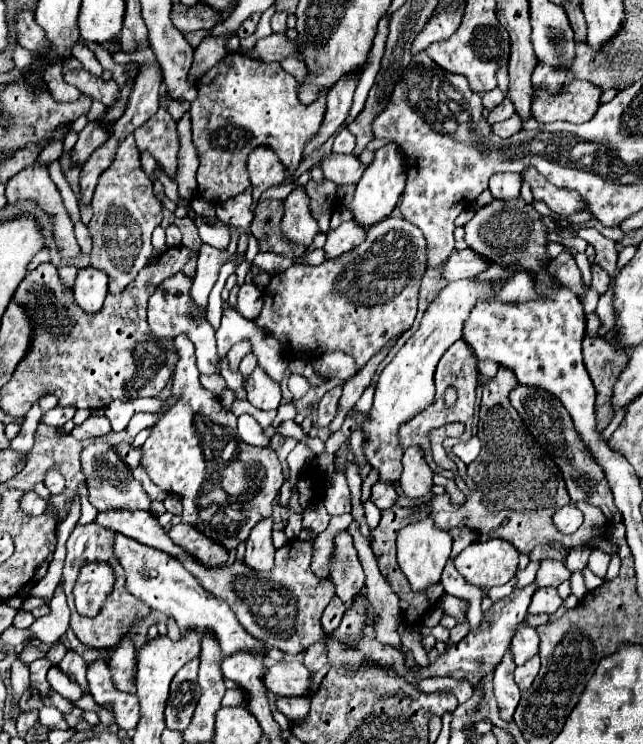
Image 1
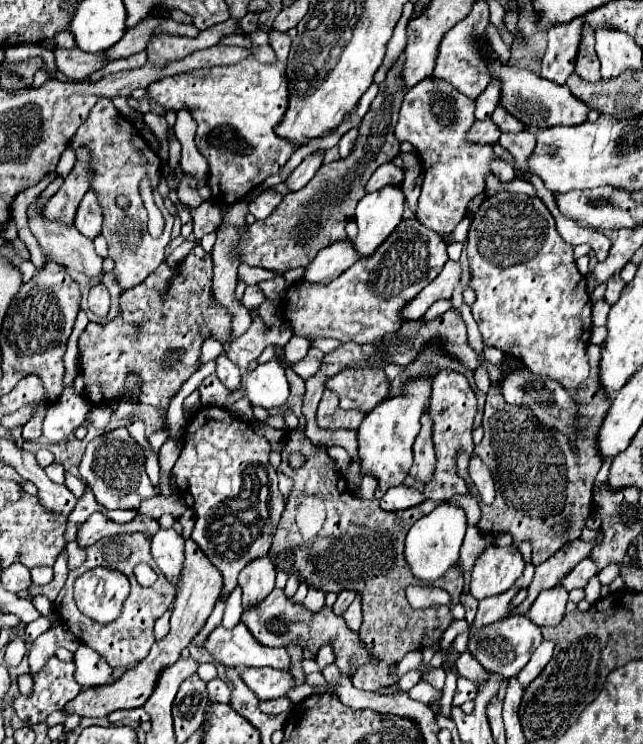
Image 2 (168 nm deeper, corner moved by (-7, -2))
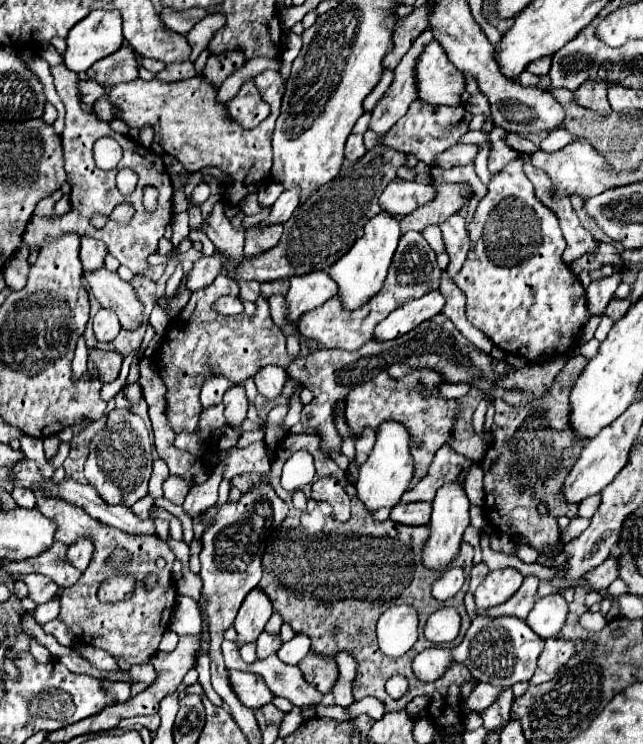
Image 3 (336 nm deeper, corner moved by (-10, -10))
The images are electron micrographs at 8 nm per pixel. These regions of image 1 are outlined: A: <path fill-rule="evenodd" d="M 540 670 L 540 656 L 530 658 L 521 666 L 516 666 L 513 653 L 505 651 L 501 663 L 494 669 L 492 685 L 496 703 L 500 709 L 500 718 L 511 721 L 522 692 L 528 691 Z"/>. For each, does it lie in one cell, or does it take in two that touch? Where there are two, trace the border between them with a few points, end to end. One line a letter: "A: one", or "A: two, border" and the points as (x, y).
A: two, border (516, 666), (513, 670), (513, 679), (522, 691)

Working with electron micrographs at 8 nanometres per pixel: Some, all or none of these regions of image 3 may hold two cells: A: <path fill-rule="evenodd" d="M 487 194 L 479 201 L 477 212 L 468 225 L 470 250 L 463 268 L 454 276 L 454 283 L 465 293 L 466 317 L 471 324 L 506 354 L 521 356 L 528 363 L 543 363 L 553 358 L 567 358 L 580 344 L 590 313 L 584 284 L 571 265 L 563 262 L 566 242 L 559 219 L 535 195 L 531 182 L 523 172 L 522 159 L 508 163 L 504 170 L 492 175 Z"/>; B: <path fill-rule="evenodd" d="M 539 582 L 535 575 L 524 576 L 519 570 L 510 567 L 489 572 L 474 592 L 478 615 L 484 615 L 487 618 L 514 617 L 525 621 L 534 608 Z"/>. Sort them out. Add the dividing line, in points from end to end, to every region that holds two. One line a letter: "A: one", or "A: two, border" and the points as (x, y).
A: one
B: two, border (525, 576), (518, 588), (501, 604), (494, 605), (491, 608), (478, 609)

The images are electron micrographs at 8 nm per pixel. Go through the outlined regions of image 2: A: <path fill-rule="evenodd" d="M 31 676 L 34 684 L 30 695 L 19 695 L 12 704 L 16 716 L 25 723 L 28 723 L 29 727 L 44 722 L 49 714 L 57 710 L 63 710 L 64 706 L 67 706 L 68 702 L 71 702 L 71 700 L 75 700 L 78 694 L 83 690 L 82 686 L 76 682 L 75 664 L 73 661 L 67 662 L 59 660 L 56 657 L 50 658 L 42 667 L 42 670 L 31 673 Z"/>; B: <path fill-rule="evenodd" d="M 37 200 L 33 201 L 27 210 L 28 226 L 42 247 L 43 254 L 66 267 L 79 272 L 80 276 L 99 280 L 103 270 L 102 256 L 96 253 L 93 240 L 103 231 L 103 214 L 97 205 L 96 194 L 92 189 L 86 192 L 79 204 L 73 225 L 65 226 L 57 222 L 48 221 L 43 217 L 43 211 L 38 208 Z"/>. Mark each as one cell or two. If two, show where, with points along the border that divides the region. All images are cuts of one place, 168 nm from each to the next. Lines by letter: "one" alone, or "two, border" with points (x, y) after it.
A: one
B: two, border (72, 225), (82, 234), (92, 241)

